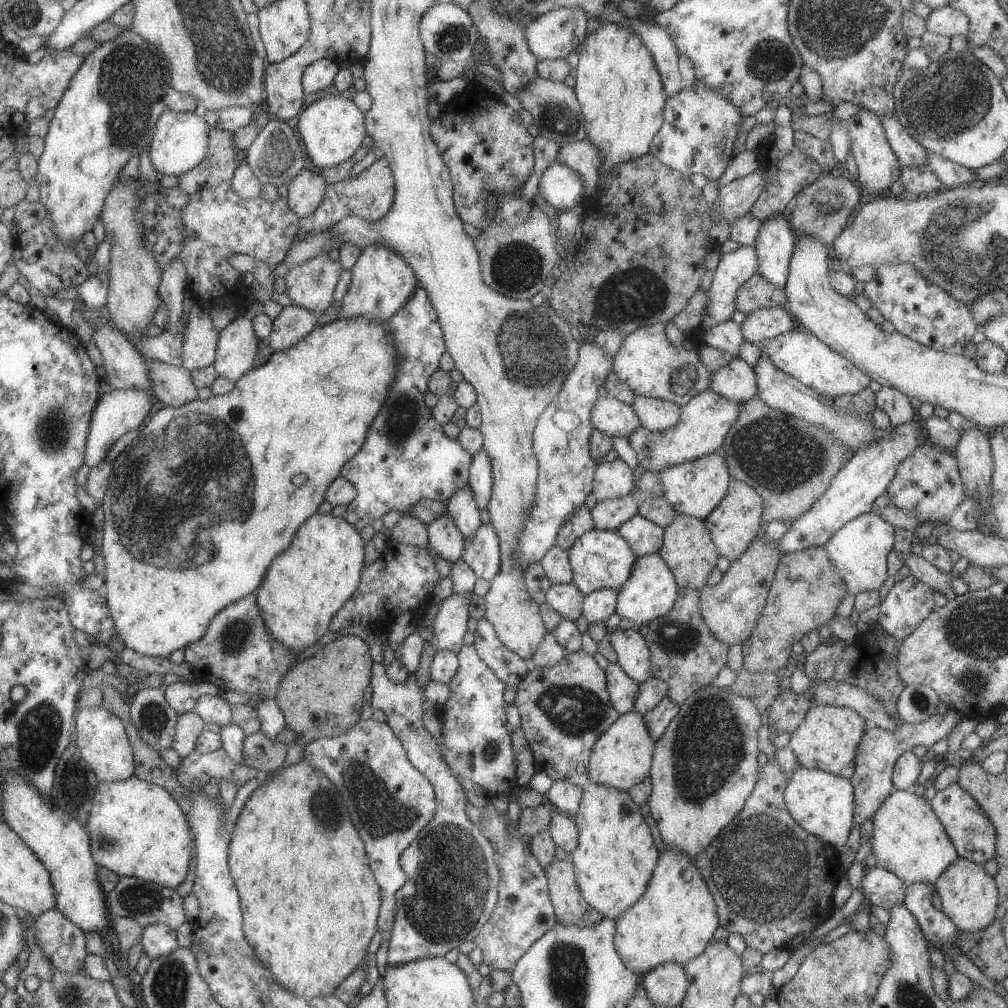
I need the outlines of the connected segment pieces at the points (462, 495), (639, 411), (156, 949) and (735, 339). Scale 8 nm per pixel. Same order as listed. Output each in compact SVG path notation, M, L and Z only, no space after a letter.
M465 483L445 502L446 512L451 515L457 530L464 536L464 540L472 537L481 524L479 522L478 506L474 501L469 485Z
M636 395L631 404L642 427L661 432L679 422L680 407L672 402Z
M166 924L145 925L139 943L143 954L150 959L169 954L178 947L175 930Z
M732 319L707 327L702 334L705 345L728 352L734 357L738 356L739 344L744 340L740 331L740 325Z

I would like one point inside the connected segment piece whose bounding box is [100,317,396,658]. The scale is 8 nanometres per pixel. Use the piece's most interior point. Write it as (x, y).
(169, 489)

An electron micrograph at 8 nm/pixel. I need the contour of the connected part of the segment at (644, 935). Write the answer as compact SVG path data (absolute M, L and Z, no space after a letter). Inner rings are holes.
M665 844L642 895L613 921L615 950L623 964L637 974L646 973L666 962L685 964L703 952L718 926L715 901L700 872L694 867L692 858L680 851L680 848L667 847Z

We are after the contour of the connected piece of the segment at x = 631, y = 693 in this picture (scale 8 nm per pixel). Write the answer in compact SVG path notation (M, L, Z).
M608 663L604 670L606 689L611 706L620 714L634 710L634 698L638 691L638 683L629 678L617 664Z

